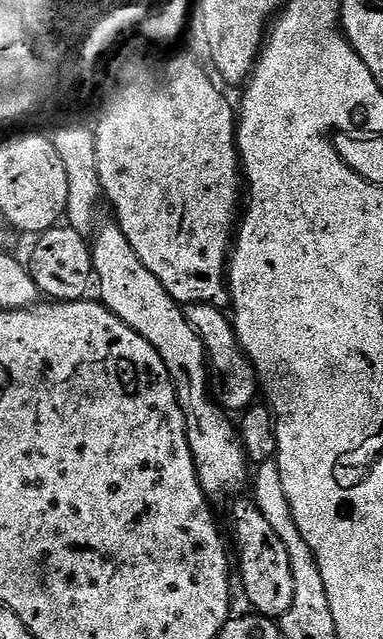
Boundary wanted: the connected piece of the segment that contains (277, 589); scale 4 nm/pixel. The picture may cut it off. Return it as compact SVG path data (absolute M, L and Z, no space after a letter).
M241 499L233 507L233 539L237 542L235 563L241 566L239 587L245 590L245 599L252 610L268 619L280 621L295 601L295 577L291 573L291 557L287 557L287 545L279 541L279 533L271 529L271 521L263 517L256 502Z

